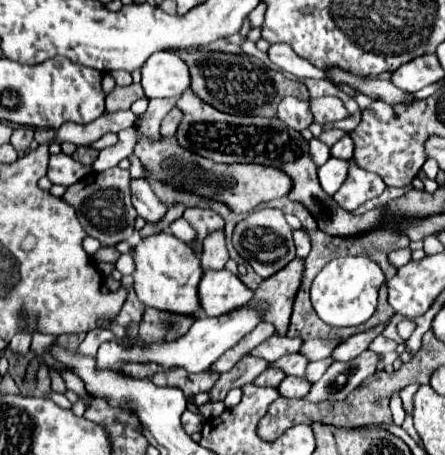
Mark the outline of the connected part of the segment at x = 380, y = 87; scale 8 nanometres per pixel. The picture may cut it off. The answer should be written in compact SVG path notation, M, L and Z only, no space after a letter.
M324 69L326 77L334 83L344 83L352 89L358 89L360 93L372 97L372 99L382 99L386 103L410 103L414 97L410 93L404 93L390 81L380 81L380 79L368 79L368 77L356 77L354 73L344 73L340 69Z

